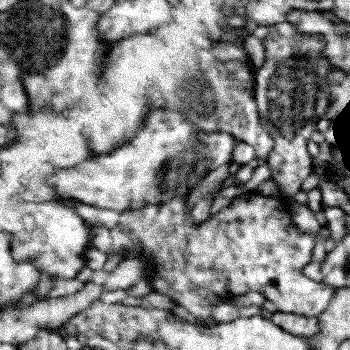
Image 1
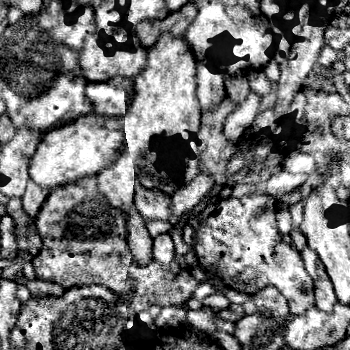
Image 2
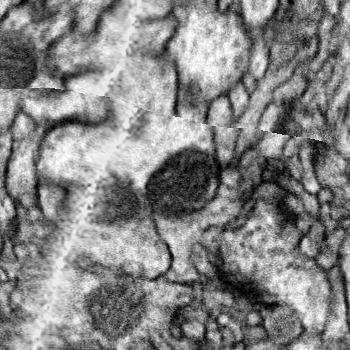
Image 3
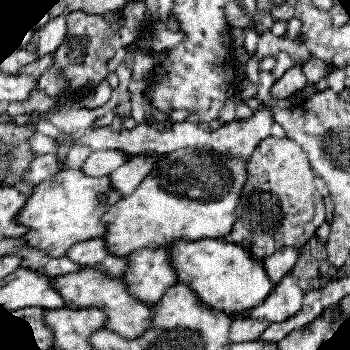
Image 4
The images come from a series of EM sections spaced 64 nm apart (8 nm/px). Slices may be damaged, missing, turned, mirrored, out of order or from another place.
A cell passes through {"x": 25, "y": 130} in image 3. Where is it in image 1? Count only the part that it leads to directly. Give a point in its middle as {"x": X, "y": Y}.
{"x": 102, "y": 3}

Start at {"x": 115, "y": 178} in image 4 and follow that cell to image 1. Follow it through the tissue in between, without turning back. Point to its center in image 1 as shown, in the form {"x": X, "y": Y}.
{"x": 94, "y": 217}

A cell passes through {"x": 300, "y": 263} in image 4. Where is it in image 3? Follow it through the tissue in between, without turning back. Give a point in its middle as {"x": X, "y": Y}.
{"x": 30, "y": 226}

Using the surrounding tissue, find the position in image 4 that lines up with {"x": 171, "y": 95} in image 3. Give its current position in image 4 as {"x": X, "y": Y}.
{"x": 116, "y": 208}

